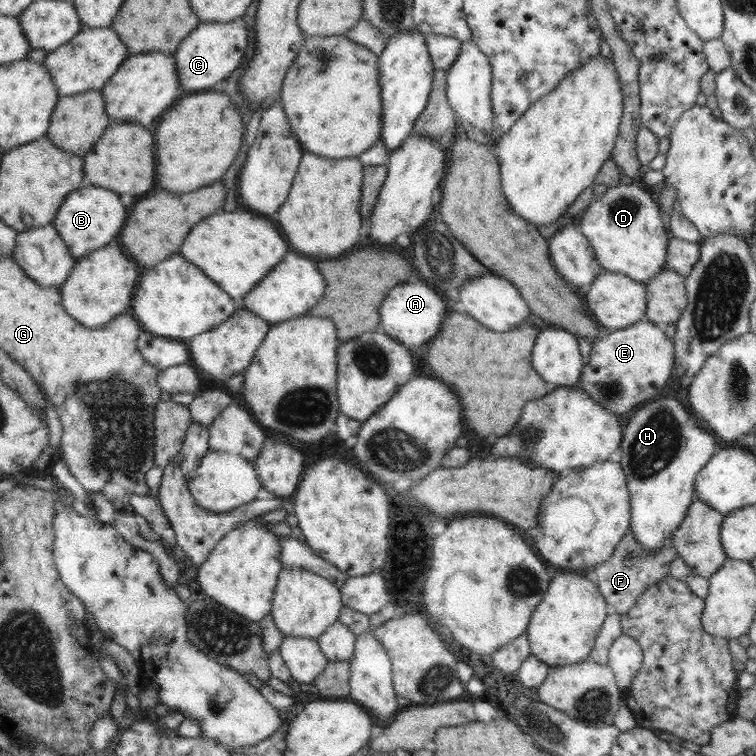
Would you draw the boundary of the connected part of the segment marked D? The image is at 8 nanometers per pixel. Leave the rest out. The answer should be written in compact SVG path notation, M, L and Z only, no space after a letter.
M643 184L617 185L594 196L583 211L580 231L588 239L600 266L646 283L665 266L668 236L660 217L659 203Z

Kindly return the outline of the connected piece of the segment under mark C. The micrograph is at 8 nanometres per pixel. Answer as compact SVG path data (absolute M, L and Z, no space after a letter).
M243 16L230 22L201 22L172 53L182 90L206 90L228 78L246 56L248 30Z

